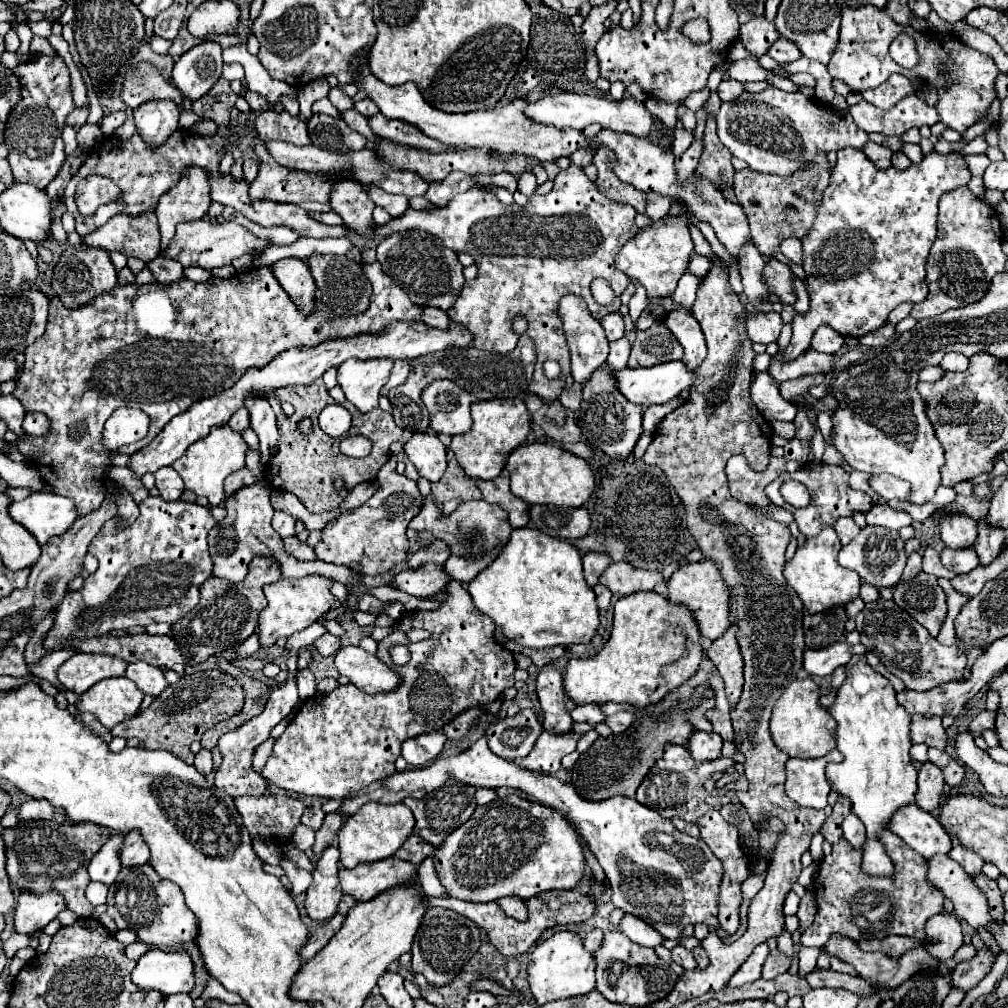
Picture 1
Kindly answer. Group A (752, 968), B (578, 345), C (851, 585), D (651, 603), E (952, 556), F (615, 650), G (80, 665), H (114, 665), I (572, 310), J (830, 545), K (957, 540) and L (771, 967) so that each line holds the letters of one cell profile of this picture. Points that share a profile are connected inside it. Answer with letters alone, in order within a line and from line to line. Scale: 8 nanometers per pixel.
A
B I
C J
D F
E
G H
K
L

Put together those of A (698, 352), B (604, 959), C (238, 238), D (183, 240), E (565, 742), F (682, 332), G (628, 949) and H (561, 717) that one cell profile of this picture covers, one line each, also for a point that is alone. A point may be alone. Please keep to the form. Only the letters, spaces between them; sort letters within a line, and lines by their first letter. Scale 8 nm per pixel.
A F
B G
C D
E
H

